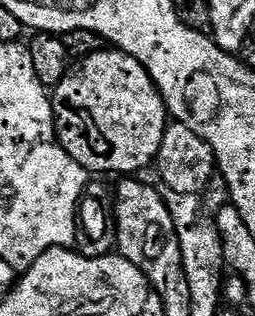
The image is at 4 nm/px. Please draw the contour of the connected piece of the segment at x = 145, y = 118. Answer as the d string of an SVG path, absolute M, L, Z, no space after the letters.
M106 47L103 53L94 53L91 57L86 57L82 62L75 64L67 73L66 77L58 85L52 89L52 104L54 107L54 126L58 132L58 141L64 147L64 151L68 151L68 155L72 155L72 159L76 163L80 163L80 167L84 167L87 174L94 173L122 173L118 175L138 175L141 169L146 169L155 164L158 160L158 152L160 145L164 143L164 131L168 124L168 114L166 112L166 104L160 95L160 91L156 87L154 80L148 75L148 71L137 59L132 55L123 53L122 50L113 47Z

